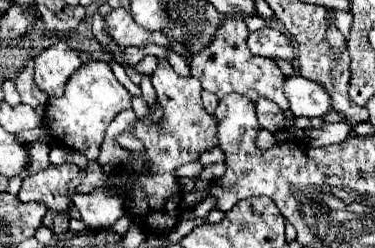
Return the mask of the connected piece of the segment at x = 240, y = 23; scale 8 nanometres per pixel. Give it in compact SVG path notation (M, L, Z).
M224 19L224 23L222 23L220 31L216 31L210 47L192 57L190 69L192 69L192 77L196 77L202 83L202 89L214 93L218 99L222 99L230 93L240 93L254 103L258 99L270 99L276 105L280 105L282 109L288 109L288 99L282 93L282 85L284 85L286 77L274 59L256 57L248 51L244 19Z

